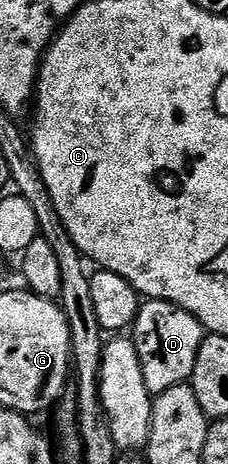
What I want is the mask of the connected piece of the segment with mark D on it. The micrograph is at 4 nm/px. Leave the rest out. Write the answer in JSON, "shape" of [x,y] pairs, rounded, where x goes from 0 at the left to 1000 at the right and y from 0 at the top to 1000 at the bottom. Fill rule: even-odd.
{"shape":[[[654,649],[623,659],[596,703],[636,705],[618,724],[596,724],[610,778],[627,787],[627,821],[680,856],[732,838],[825,828],[846,813],[855,769],[873,769],[873,744],[904,716],[864,685],[798,662],[719,649]]]}

